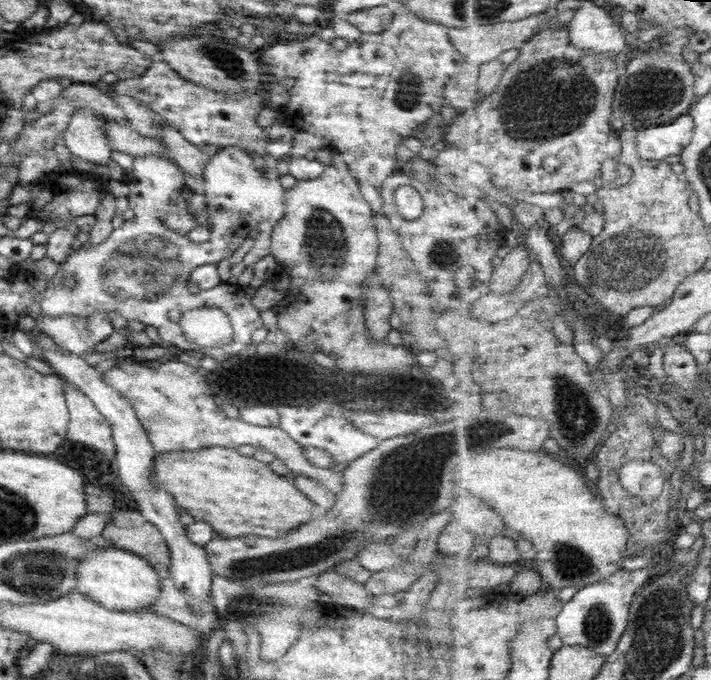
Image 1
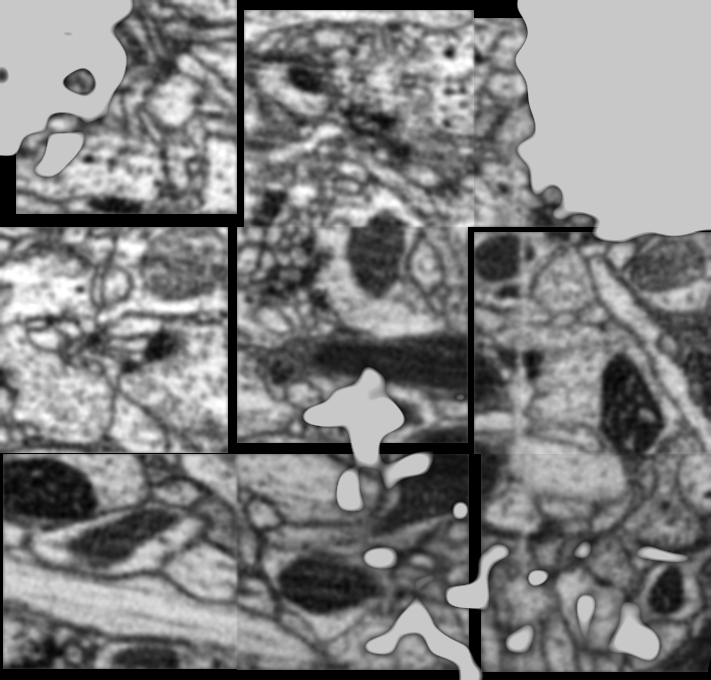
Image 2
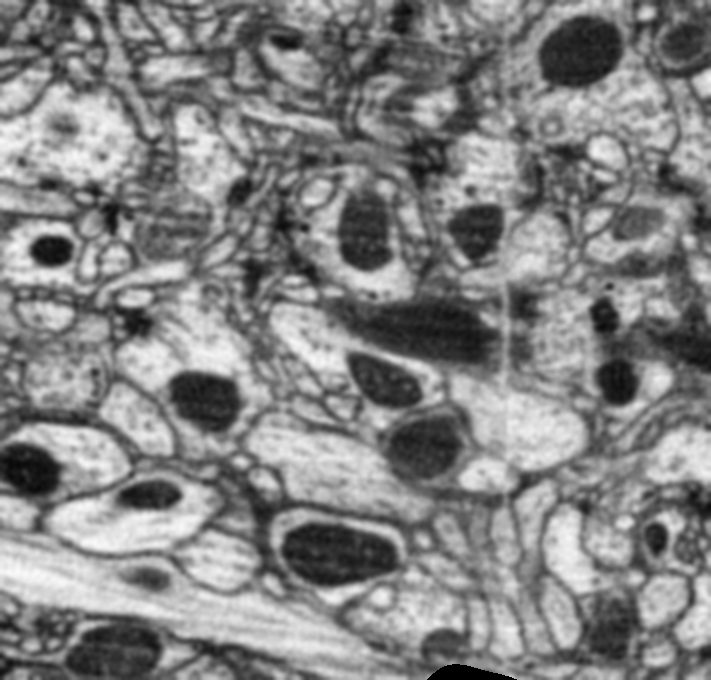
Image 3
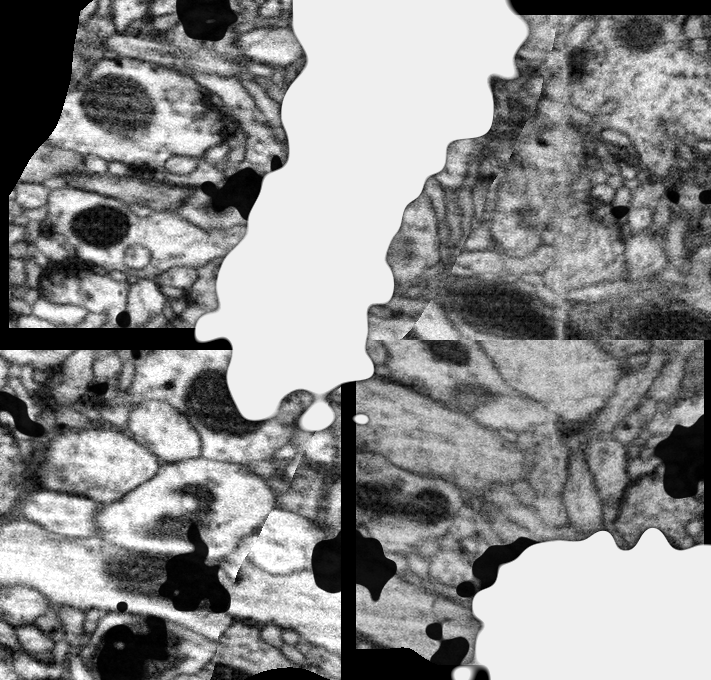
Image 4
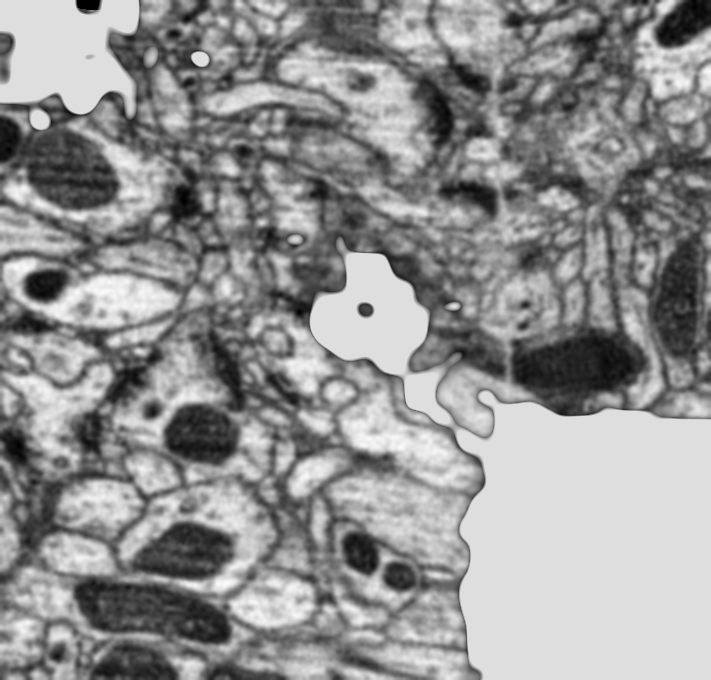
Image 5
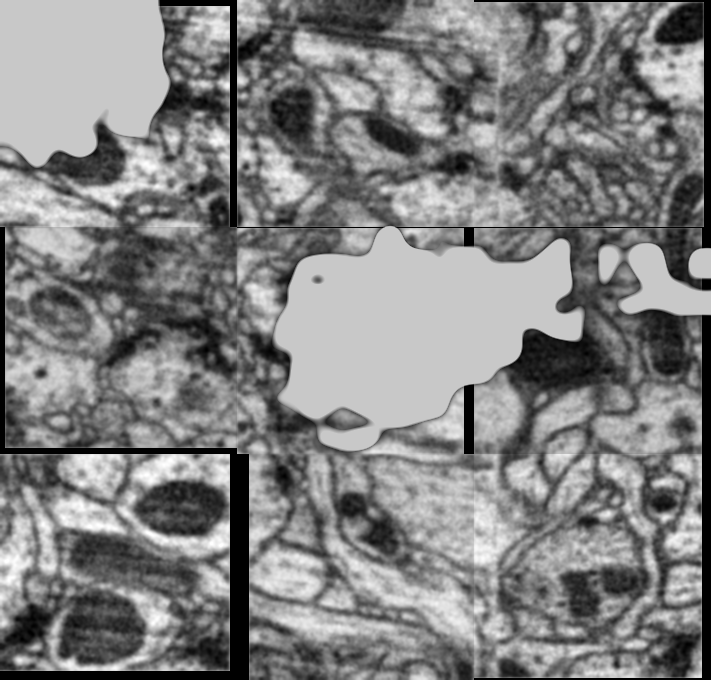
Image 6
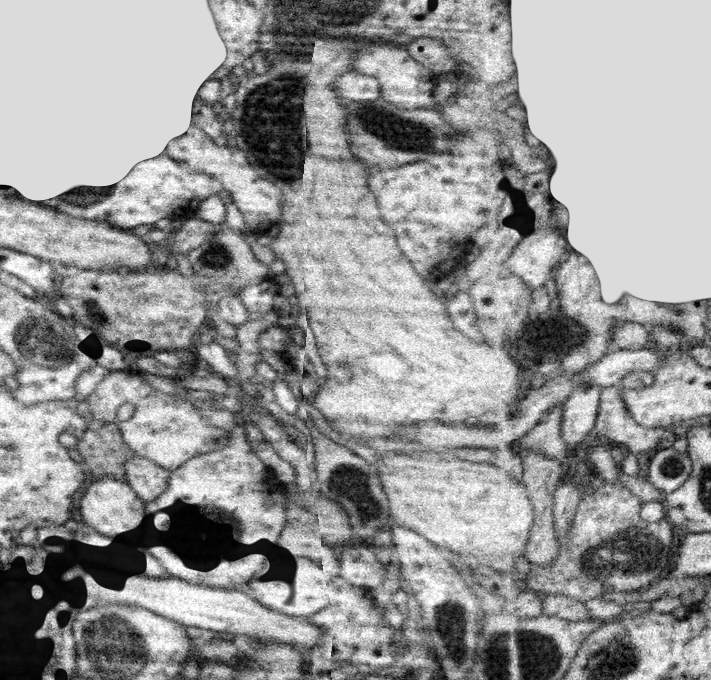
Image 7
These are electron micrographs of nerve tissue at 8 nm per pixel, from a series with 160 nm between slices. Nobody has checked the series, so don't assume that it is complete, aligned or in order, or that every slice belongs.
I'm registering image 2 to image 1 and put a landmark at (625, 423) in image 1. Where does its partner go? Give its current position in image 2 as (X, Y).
(682, 419)

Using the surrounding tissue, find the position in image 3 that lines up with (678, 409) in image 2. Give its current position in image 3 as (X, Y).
(664, 362)

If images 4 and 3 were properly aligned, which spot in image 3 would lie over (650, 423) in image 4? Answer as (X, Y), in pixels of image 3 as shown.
(604, 472)

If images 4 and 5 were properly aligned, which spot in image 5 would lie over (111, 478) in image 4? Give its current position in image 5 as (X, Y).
(96, 515)

